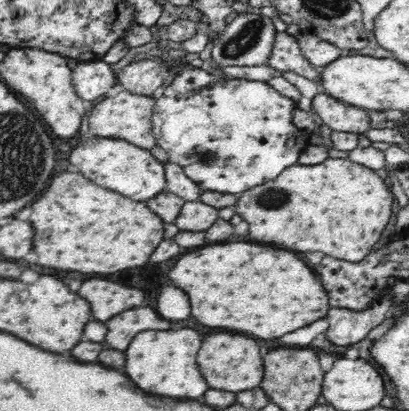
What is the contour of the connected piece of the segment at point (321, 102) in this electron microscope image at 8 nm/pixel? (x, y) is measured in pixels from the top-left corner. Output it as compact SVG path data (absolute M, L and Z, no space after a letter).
M319 91L315 95L312 108L320 123L327 124L333 131L359 135L371 128L371 118L366 109L341 102L325 92Z

